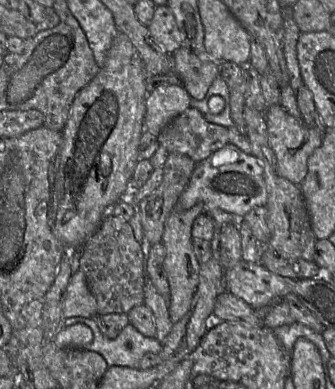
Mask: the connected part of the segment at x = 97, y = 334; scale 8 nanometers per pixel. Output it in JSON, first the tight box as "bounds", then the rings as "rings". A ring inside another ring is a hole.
{"bounds":[61,317,163,369],"rings":[[[71,317],[62,323],[61,329],[77,323],[83,323],[93,331],[93,340],[83,349],[99,353],[109,367],[125,366],[138,369],[146,353],[159,354],[163,345],[156,337],[142,335],[130,323],[124,327],[115,339],[109,339],[100,331],[95,318]]]}

